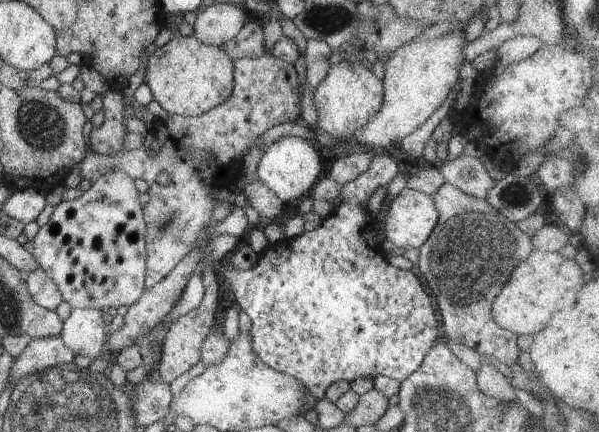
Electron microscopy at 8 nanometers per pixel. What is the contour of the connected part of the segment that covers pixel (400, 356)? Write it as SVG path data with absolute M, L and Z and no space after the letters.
M376 155L368 171L344 183L342 201L314 231L305 230L298 237L269 242L259 254L256 266L248 271L238 271L231 265L225 270L234 300L252 320L249 333L254 355L274 371L298 379L315 400L325 398L330 385L338 381L350 383L359 377L374 380L385 376L402 383L441 339L434 297L415 269L403 271L388 263L378 239L376 218L368 209L371 196L379 187L388 188L398 173L400 167L394 159Z

